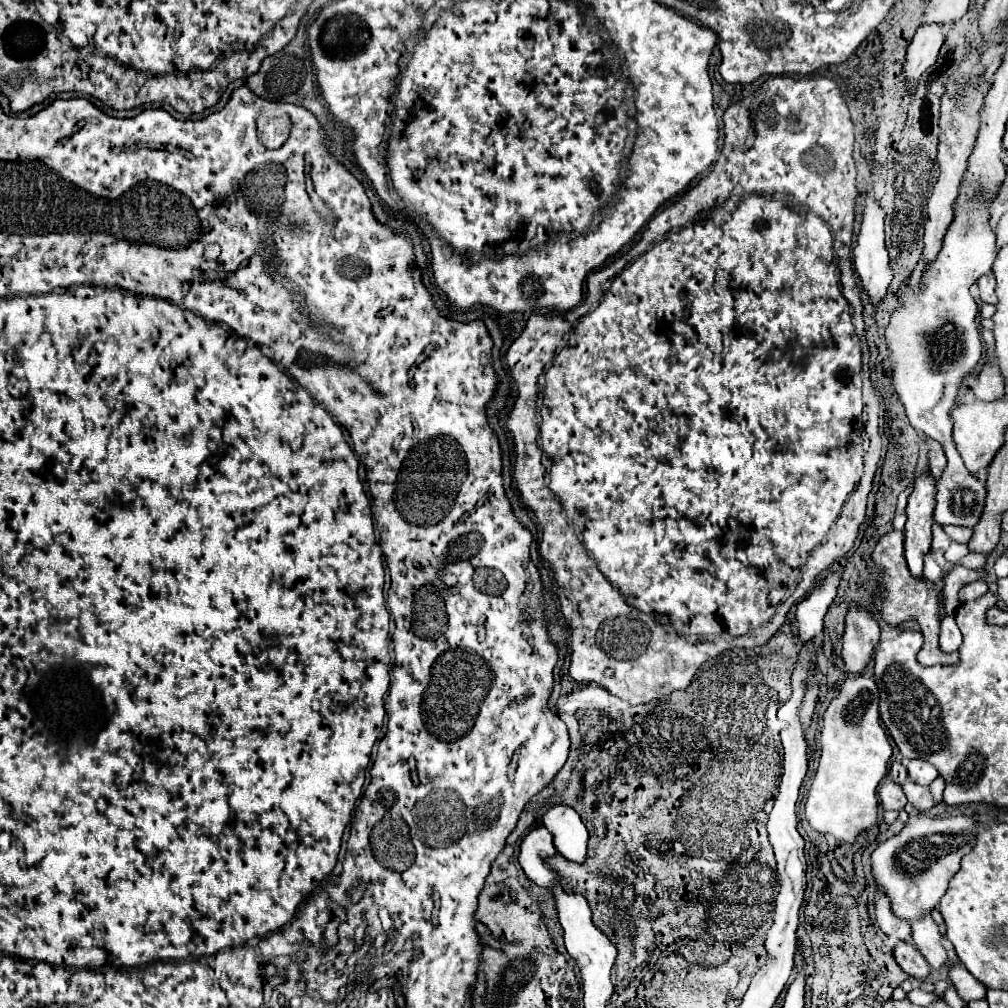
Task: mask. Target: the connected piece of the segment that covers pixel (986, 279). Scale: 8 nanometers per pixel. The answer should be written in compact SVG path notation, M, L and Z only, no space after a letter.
M989 273L989 275L979 277L977 285L979 285L979 297L981 297L981 301L995 305L997 303L997 297L995 297L995 275Z

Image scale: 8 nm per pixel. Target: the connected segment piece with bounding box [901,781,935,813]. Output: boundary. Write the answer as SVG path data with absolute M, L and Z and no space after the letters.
M905 781L901 787L903 787L905 795L907 795L907 801L909 801L915 809L919 809L921 813L927 813L927 809L931 809L931 807L935 805L935 801L933 801L933 797L931 797L931 793L929 793L927 787L915 785L913 781Z

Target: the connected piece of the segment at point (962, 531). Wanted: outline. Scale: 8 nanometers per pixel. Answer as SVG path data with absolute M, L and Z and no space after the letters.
M943 527L943 531L957 543L969 543L973 533L973 529L967 529L967 527Z

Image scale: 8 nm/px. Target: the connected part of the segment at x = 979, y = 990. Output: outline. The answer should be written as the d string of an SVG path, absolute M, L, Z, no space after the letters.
M971 975L959 977L957 995L959 995L965 1003L969 1003L969 1001L973 1001L973 999L983 999L985 993L987 993L985 985L983 985L983 983L977 983L977 979L973 979Z

